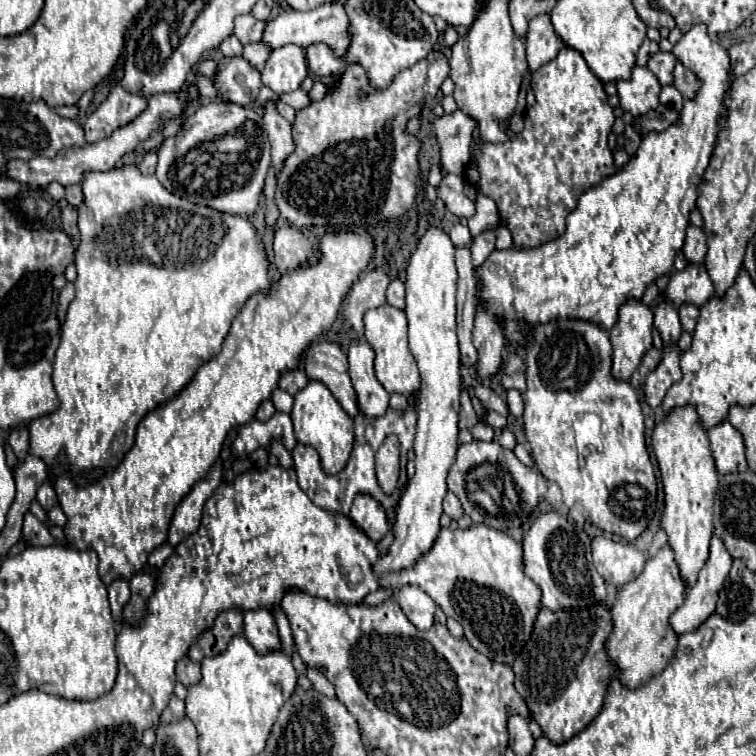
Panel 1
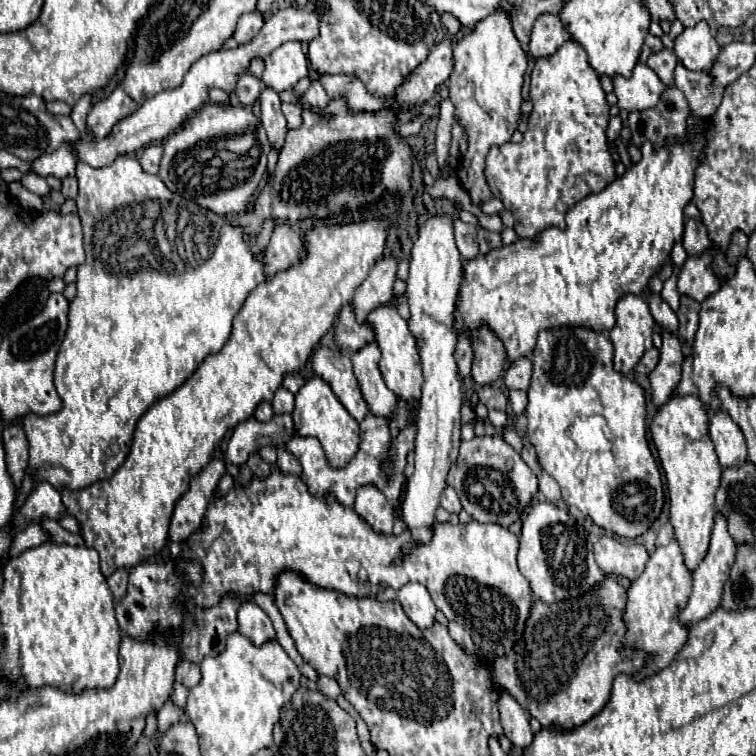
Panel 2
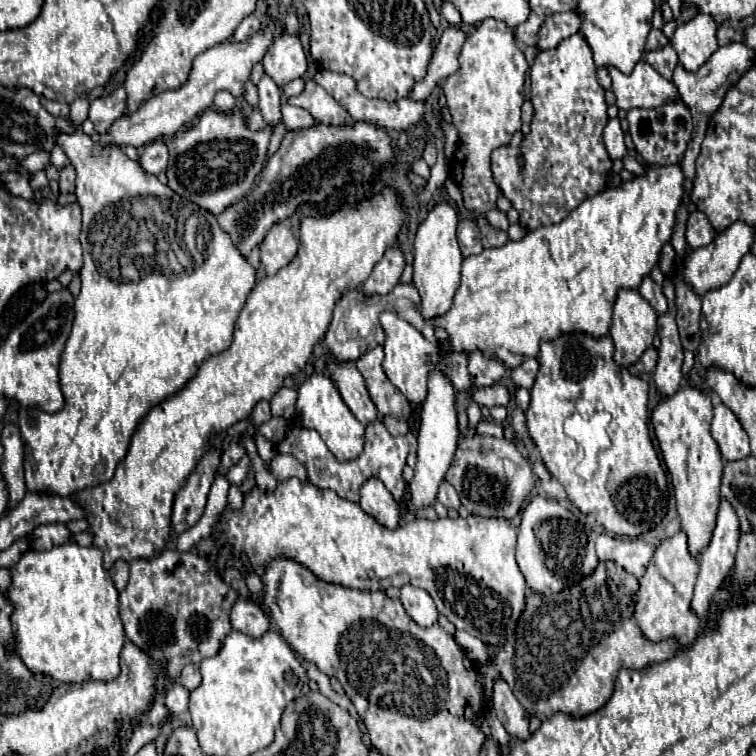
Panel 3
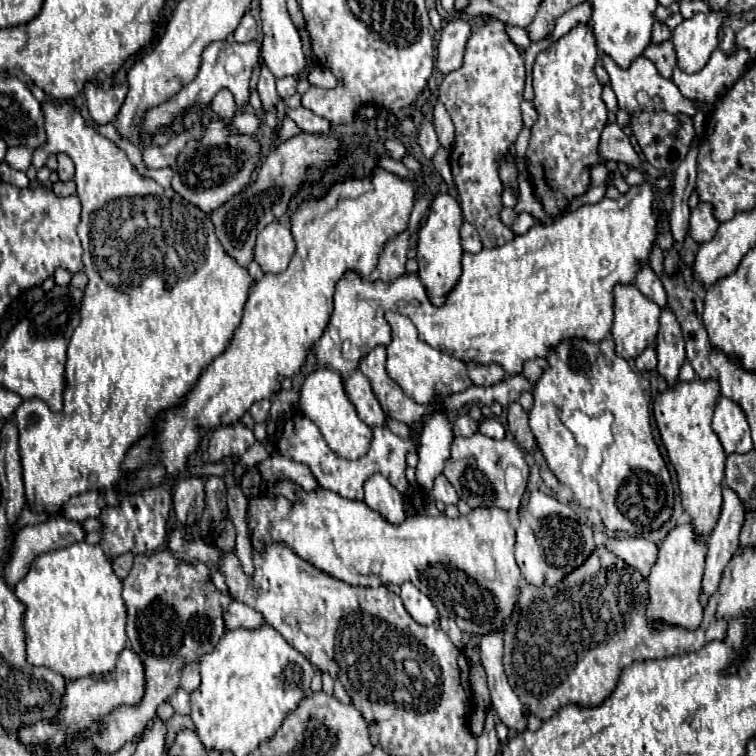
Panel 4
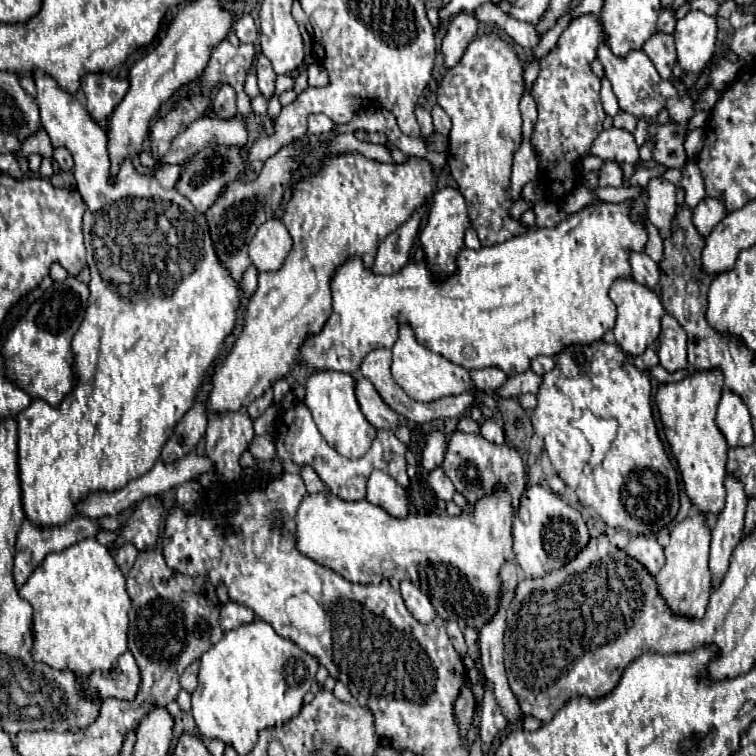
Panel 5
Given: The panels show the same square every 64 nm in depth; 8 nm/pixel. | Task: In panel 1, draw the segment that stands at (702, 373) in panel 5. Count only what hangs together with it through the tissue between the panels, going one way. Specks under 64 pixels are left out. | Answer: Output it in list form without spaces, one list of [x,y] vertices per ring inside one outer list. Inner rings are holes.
[[[694,404],[672,408],[666,416],[662,416],[662,420],[654,426],[652,432],[652,448],[658,460],[666,494],[662,528],[668,534],[668,544],[676,552],[676,562],[684,582],[692,586],[696,582],[700,568],[708,560],[708,546],[714,530],[712,504],[714,504],[714,492],[718,488],[718,472],[716,464],[712,464],[708,436]]]

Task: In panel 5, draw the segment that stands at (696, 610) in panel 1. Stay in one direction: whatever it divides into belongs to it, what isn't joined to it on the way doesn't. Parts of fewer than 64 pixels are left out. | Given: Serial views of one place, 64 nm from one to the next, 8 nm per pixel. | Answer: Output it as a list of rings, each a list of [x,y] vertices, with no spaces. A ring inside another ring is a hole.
[[[732,474],[726,478],[726,506],[716,516],[712,528],[710,544],[710,570],[714,576],[714,588],[720,584],[724,572],[728,570],[732,552],[744,536],[744,512],[746,512],[746,492],[740,480]]]

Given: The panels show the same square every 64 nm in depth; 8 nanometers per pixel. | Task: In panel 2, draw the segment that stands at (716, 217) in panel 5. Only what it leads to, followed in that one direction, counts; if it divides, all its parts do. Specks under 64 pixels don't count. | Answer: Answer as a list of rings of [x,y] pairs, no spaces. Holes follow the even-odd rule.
[[[694,218],[686,220],[682,242],[684,242],[684,248],[688,254],[702,254],[712,244],[708,238],[708,230],[702,224],[702,220],[694,220]]]

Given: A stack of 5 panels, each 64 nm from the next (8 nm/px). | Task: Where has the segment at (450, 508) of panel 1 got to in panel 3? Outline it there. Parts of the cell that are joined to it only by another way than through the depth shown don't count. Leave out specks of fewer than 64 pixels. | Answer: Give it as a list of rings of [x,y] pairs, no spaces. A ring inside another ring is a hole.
[[[442,480],[436,498],[438,498],[438,502],[442,502],[446,508],[458,508],[458,506],[460,506],[460,498],[458,498],[456,490],[454,490],[452,484],[448,484],[446,480]]]

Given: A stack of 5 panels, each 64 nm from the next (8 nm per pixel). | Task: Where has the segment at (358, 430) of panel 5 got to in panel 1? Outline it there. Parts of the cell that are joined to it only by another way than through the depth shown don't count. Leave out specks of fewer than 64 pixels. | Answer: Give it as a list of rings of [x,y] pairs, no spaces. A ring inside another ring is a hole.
[[[310,380],[304,390],[300,390],[294,396],[294,408],[292,408],[292,422],[294,422],[294,434],[296,440],[302,444],[310,444],[318,450],[322,466],[328,474],[338,474],[354,446],[354,420],[342,410],[338,400],[332,396],[332,392],[318,380]]]

